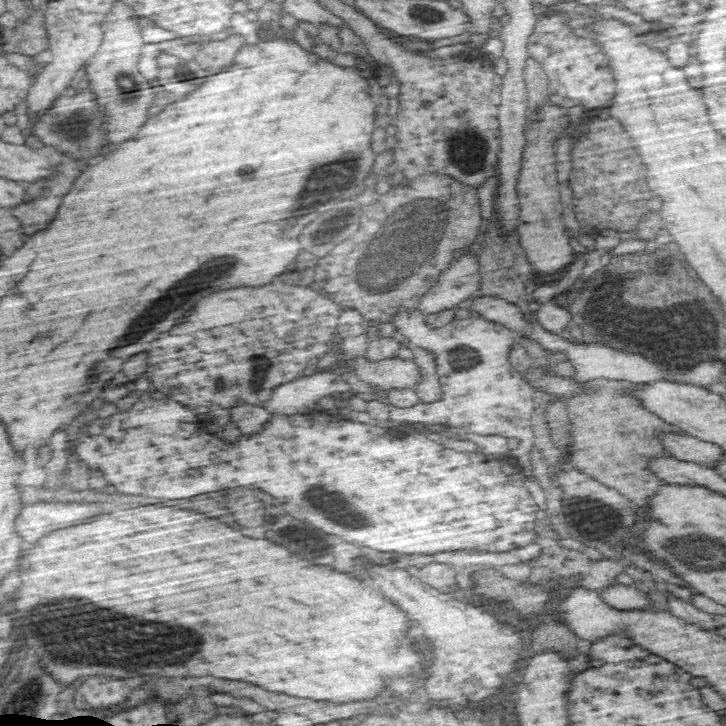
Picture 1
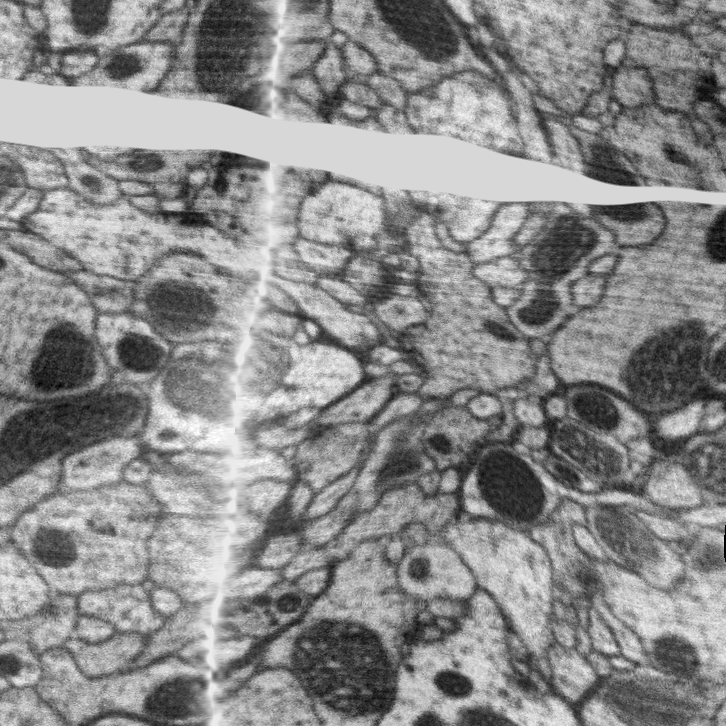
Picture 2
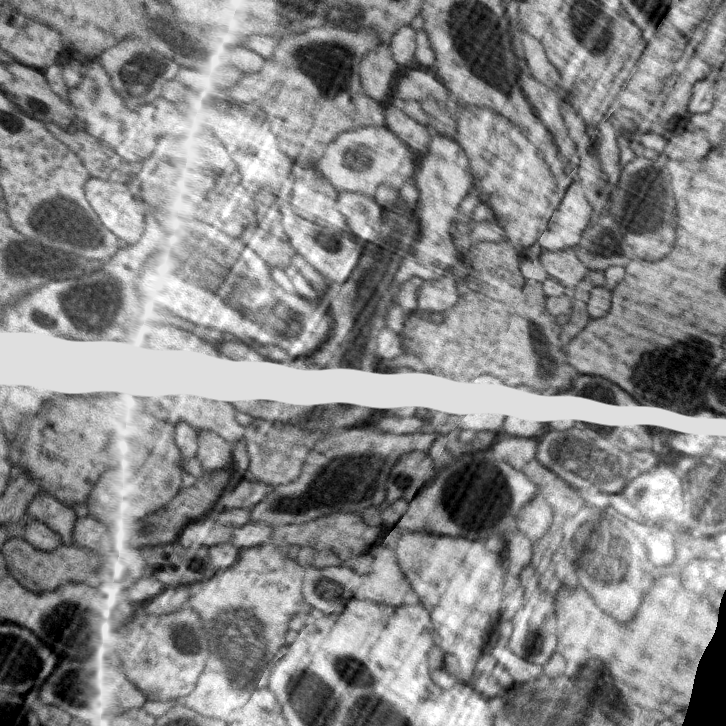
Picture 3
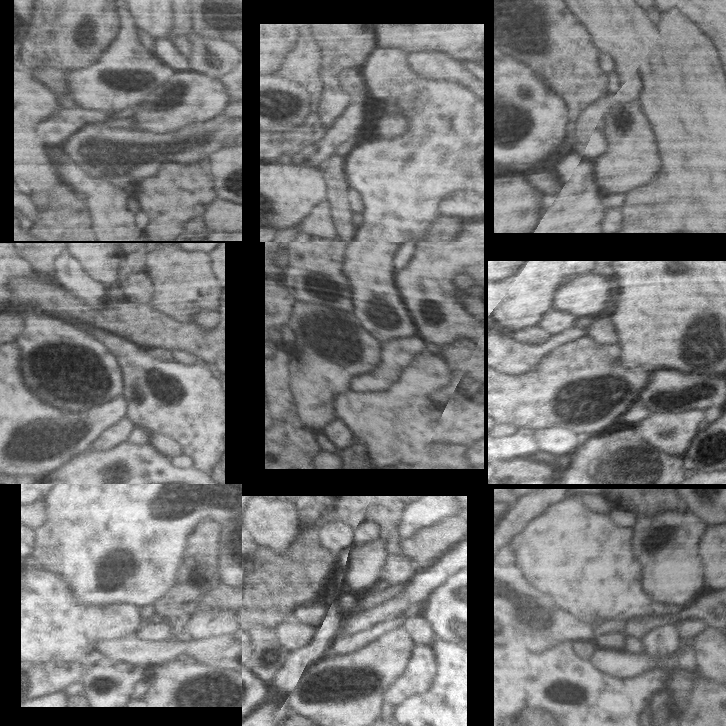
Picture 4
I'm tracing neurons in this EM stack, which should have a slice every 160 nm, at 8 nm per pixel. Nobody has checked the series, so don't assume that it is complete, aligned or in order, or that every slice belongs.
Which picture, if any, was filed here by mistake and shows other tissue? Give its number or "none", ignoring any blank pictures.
1

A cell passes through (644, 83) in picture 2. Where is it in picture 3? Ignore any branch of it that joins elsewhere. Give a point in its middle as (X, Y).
(693, 146)

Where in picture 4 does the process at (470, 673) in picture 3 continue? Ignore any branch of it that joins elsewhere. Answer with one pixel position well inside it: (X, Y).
(576, 555)

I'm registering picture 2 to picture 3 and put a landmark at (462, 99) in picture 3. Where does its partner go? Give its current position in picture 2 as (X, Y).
(409, 83)

